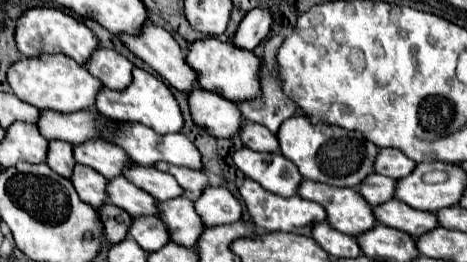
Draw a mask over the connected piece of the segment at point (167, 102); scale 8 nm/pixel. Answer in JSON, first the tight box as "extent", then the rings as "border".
{"extent":[96,68,184,134],"border":[[[134,68],[132,70],[132,82],[130,86],[126,86],[124,90],[110,90],[110,88],[102,88],[98,92],[96,98],[96,110],[100,114],[104,114],[110,120],[120,120],[120,122],[140,122],[150,126],[152,130],[156,130],[158,134],[170,134],[170,132],[180,132],[184,126],[178,102],[174,100],[172,92],[168,90],[168,86],[156,78],[154,74]]]}

